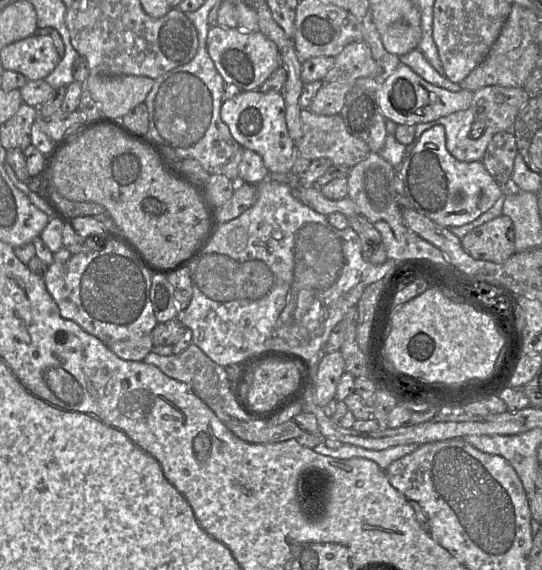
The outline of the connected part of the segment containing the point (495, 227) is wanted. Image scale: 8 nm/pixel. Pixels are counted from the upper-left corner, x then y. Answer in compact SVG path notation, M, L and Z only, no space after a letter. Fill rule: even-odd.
M503 214L474 228L460 240L462 248L476 260L503 263L516 253L513 221Z

